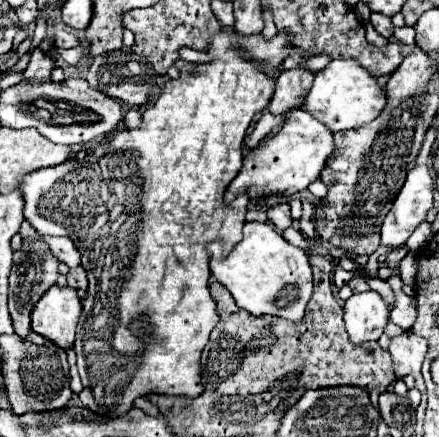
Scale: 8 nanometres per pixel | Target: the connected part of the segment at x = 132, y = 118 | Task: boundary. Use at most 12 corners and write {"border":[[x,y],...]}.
{"border":[[130,108],[125,115],[126,129],[140,126],[142,109]]}

